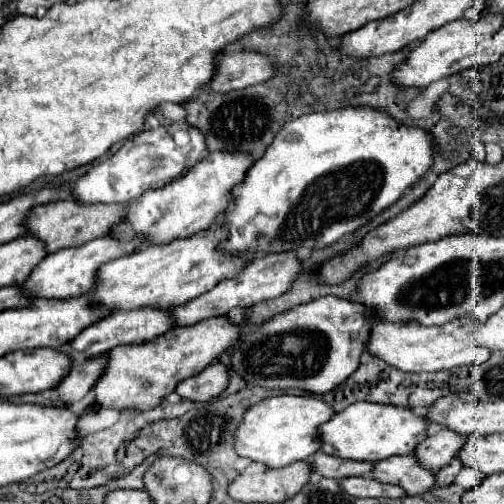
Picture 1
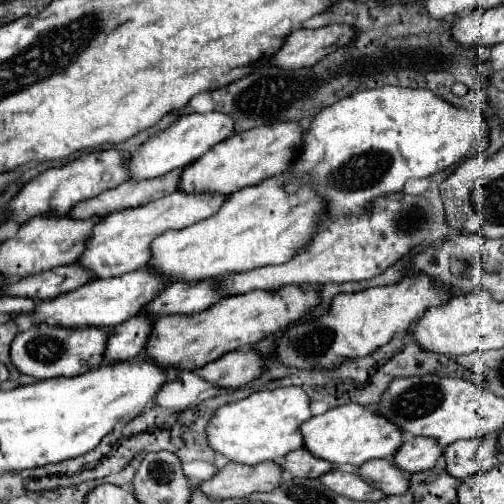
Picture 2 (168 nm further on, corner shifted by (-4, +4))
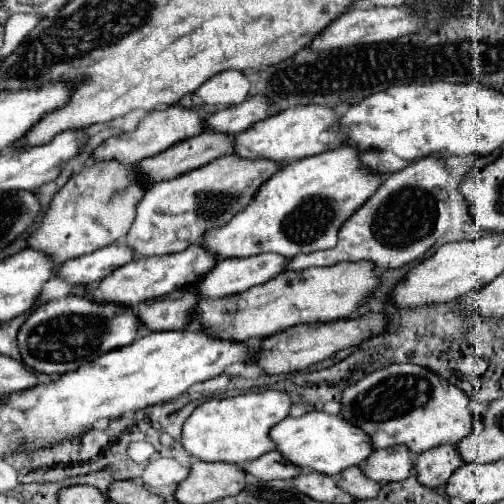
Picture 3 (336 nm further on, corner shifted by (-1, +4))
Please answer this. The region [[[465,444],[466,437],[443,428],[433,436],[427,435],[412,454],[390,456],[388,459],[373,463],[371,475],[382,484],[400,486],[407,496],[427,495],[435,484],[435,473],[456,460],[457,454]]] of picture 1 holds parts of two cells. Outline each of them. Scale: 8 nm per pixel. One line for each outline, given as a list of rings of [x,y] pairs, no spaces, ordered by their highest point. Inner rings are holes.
[[[439,430],[427,437],[412,452],[422,468],[437,473],[450,462],[456,460],[457,454],[466,444],[466,437],[449,431]]]
[[[413,453],[373,463],[371,475],[382,484],[400,486],[407,496],[427,495],[435,484],[435,473],[422,468]]]

